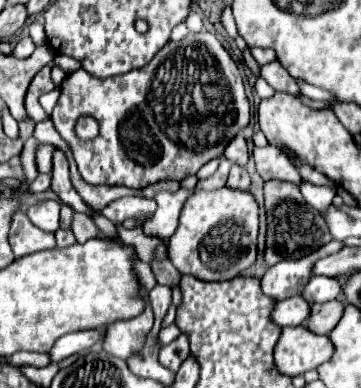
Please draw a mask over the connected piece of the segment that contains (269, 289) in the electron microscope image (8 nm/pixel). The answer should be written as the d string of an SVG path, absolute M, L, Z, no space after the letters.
M332 240L324 248L316 250L312 256L304 256L300 260L284 260L268 268L268 272L262 276L262 292L272 300L286 300L298 296L298 292L312 276L312 264L322 256L338 252L342 246L342 242Z

